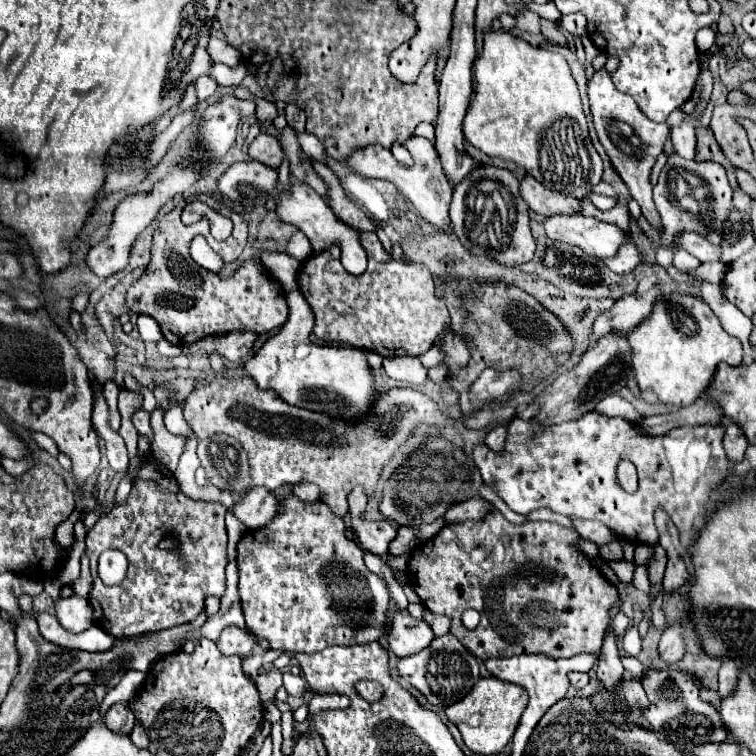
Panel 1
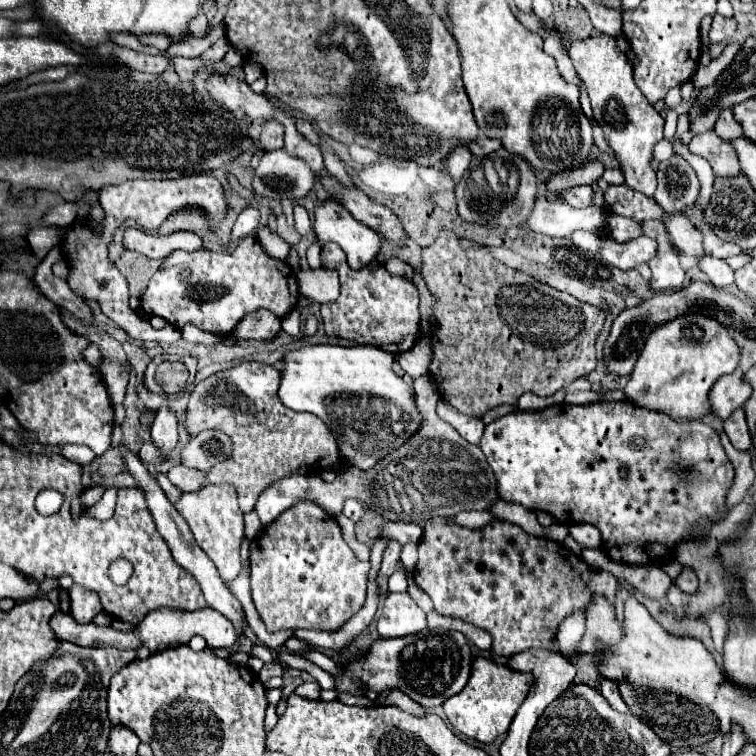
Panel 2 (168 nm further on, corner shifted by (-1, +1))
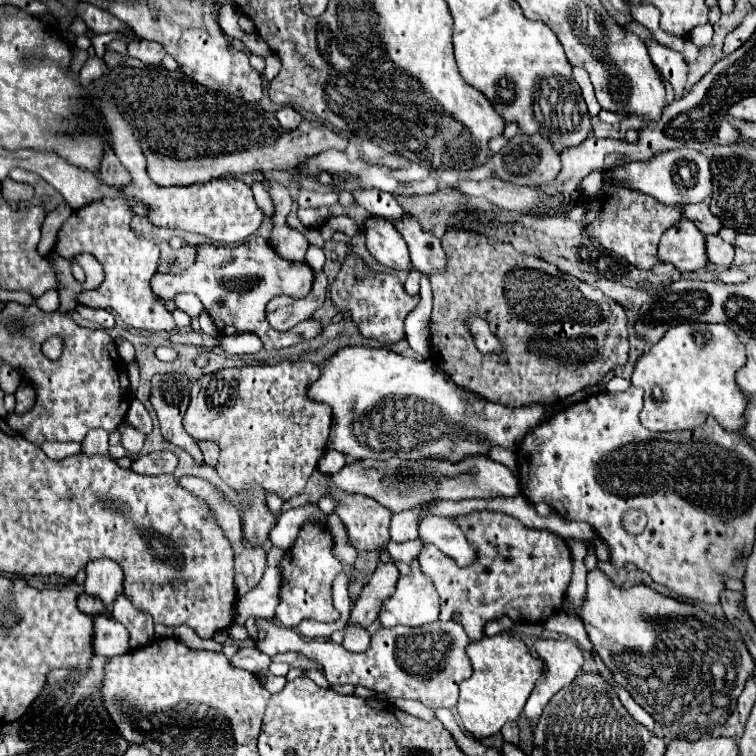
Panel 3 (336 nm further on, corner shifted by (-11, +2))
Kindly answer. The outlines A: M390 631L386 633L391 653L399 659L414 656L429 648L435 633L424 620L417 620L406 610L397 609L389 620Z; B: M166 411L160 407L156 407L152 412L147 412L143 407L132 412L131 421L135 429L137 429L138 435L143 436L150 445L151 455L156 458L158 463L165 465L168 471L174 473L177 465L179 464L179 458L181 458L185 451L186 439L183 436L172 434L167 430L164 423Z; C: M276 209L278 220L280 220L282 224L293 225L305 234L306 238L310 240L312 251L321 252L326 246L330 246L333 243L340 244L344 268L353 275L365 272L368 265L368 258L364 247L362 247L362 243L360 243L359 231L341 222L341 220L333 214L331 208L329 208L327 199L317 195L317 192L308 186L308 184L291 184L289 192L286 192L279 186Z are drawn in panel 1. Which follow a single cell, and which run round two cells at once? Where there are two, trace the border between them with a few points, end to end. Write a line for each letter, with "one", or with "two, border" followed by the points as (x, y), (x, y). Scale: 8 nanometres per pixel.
A: one
B: two, border (150, 412), (149, 422), (153, 432), (151, 445)
C: one

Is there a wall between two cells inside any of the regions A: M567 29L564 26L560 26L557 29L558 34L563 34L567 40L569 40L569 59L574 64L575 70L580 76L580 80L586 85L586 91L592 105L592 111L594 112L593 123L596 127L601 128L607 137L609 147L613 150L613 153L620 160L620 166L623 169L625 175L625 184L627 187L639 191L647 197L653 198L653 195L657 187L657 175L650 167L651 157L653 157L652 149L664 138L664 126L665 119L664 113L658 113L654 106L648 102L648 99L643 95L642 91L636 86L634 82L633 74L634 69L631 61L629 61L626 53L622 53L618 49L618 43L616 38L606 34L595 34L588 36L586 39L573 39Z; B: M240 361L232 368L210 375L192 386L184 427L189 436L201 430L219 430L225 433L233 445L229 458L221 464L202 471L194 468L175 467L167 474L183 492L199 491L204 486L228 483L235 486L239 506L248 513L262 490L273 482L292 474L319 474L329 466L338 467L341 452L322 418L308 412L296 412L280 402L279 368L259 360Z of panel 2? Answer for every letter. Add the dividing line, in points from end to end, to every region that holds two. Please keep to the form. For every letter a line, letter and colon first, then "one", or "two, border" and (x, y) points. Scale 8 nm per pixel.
A: one
B: one

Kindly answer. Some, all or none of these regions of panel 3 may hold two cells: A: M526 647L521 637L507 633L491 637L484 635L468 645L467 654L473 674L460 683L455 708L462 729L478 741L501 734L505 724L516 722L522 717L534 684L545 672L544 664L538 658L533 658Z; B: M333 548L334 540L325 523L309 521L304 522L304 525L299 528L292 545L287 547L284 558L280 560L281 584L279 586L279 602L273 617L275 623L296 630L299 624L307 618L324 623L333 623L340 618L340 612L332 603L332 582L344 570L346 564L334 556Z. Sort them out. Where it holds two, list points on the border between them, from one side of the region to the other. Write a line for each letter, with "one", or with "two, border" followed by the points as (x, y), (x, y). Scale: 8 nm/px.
A: one
B: one

